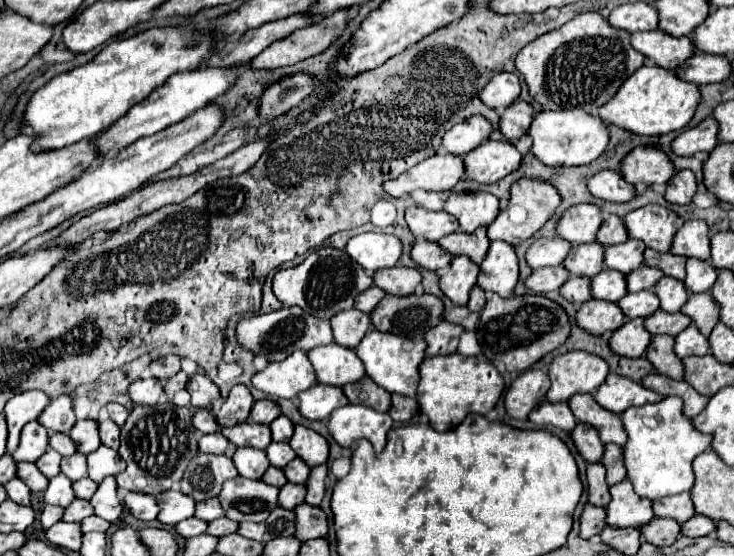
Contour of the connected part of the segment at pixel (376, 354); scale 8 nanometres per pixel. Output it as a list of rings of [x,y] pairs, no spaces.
[[[371,330],[355,348],[355,354],[365,366],[365,374],[389,394],[401,394],[415,398],[417,382],[419,382],[419,364],[425,358],[425,340],[423,338],[401,338],[397,334],[381,334],[379,330]]]

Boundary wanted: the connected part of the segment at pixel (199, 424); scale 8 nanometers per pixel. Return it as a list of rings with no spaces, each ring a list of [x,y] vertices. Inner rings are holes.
[[[197,410],[193,414],[193,426],[201,432],[201,434],[211,434],[211,432],[217,432],[219,426],[213,418],[213,414],[209,410]]]

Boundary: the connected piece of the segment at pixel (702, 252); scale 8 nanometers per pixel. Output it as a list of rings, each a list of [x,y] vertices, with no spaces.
[[[687,220],[675,234],[671,244],[671,254],[709,260],[709,228],[703,220]]]

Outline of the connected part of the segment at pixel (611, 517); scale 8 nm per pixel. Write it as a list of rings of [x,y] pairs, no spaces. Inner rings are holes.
[[[623,480],[609,488],[611,502],[605,508],[607,518],[605,522],[613,528],[639,528],[645,522],[653,520],[653,508],[651,502],[645,498],[637,498],[633,494],[633,486],[629,486],[629,480]]]

